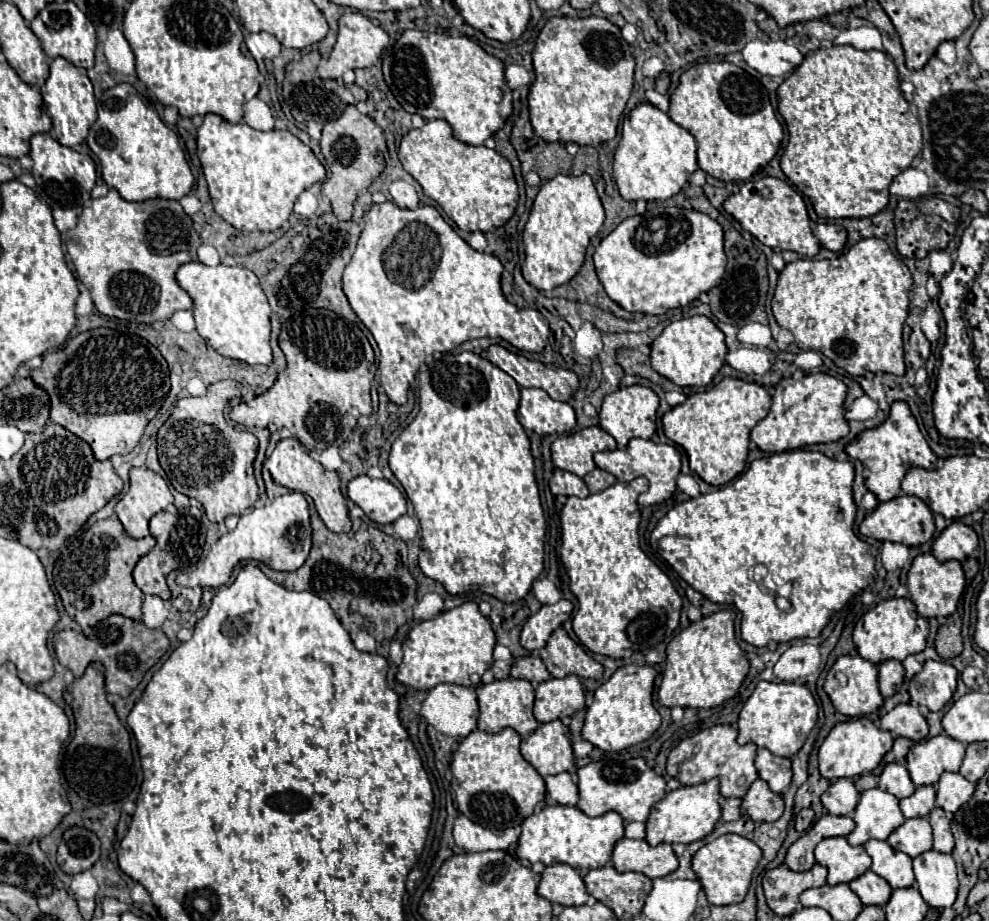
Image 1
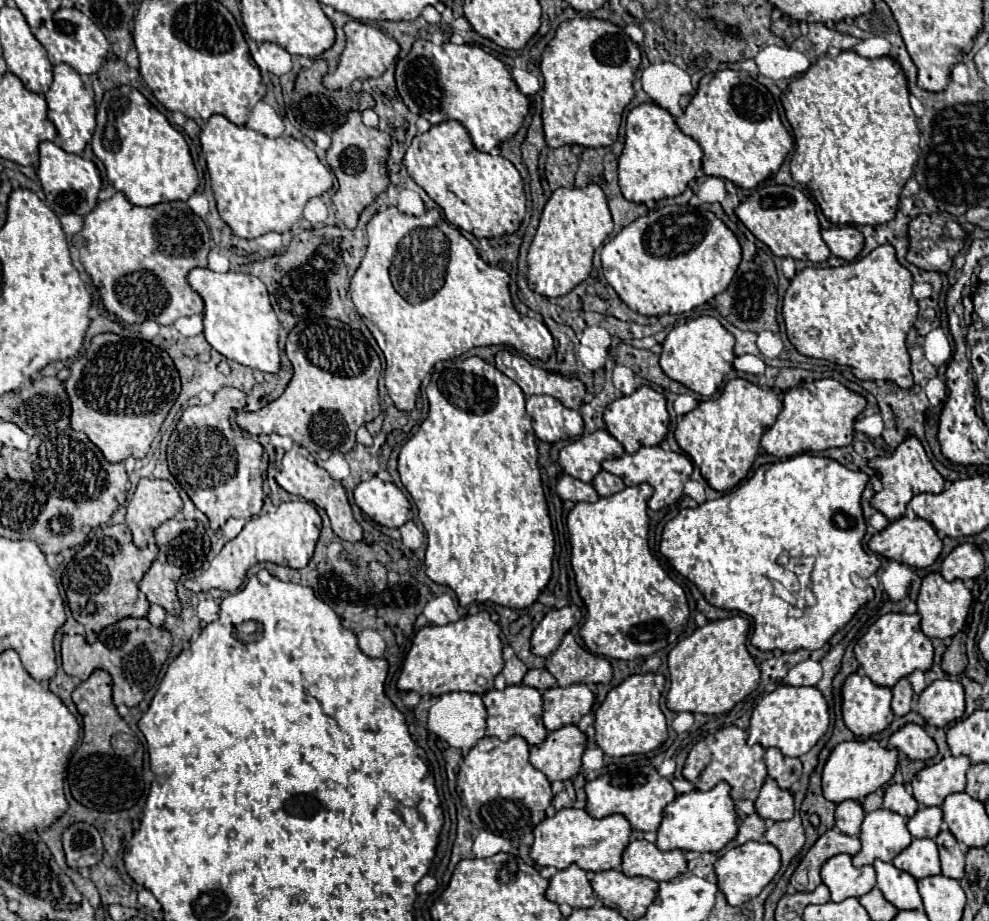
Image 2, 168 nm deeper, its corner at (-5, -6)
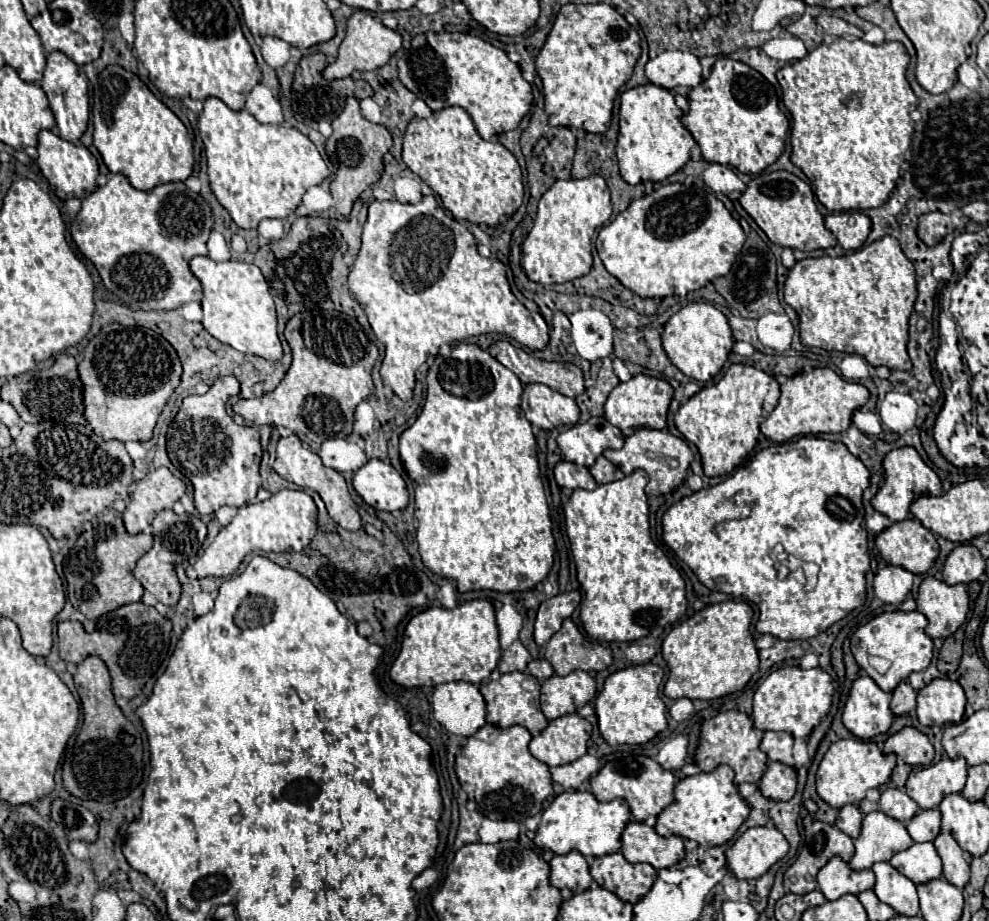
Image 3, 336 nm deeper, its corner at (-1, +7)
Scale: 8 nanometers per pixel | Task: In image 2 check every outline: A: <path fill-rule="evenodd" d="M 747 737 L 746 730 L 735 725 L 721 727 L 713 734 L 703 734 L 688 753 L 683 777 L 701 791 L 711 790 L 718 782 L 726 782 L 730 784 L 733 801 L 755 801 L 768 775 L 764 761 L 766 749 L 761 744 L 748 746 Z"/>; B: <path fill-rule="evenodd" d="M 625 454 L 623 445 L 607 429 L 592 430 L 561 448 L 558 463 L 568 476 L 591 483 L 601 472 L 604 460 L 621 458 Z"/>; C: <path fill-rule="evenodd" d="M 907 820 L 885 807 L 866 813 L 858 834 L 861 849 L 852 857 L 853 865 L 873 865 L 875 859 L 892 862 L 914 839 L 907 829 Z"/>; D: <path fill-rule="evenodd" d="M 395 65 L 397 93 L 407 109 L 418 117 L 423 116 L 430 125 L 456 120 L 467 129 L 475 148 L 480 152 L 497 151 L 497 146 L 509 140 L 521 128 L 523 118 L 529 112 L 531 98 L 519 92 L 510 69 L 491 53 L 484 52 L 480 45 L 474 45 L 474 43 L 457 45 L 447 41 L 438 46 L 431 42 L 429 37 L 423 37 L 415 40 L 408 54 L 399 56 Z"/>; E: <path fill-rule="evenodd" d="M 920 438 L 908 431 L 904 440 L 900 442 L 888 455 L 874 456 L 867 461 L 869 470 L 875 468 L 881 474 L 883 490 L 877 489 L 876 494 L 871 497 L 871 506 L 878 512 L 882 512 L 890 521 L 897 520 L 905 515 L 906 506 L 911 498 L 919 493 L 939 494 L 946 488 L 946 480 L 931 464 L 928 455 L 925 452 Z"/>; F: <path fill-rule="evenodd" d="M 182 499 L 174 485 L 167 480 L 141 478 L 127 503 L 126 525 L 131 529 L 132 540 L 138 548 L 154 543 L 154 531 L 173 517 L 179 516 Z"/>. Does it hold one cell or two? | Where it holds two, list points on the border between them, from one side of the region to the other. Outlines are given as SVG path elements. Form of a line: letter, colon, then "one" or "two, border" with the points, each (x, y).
A: one
B: one
C: one
D: one
E: one
F: one

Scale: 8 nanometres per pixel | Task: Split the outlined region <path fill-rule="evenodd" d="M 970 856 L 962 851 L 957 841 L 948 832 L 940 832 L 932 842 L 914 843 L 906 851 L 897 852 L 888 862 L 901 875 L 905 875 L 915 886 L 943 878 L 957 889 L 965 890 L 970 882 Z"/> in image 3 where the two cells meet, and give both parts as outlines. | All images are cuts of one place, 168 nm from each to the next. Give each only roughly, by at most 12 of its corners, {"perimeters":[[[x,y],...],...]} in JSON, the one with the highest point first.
{"perimeters":[[[948,832],[932,843],[942,878],[957,889],[970,882],[970,856]],[[932,842],[914,843],[888,863],[915,886],[942,878]]]}

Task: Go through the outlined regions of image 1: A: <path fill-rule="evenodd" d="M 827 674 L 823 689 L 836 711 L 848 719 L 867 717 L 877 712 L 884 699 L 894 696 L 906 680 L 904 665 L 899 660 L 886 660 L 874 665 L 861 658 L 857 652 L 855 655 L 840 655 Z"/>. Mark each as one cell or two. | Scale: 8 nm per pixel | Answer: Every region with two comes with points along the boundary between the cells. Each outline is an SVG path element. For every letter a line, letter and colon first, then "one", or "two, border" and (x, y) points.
A: two, border (877, 665), (878, 688), (884, 698)

